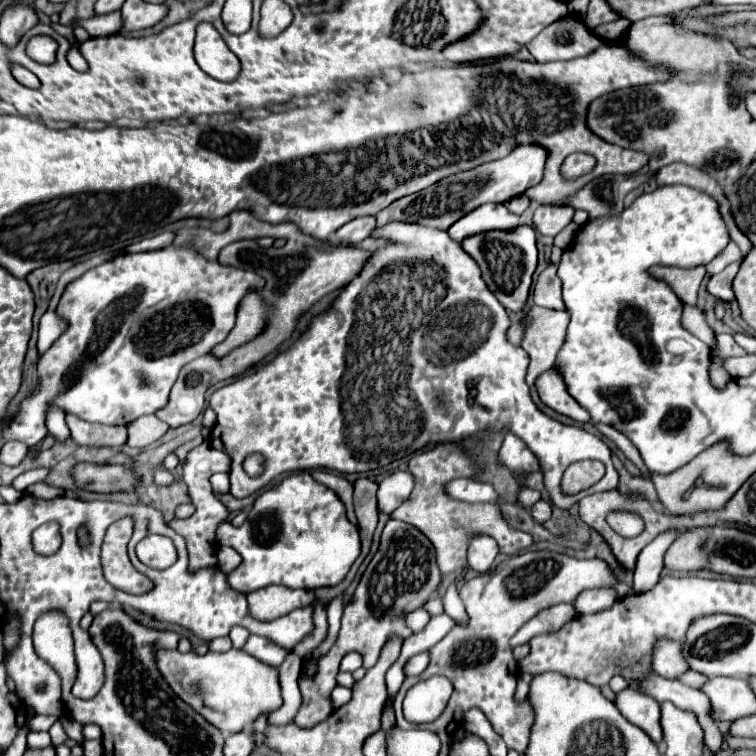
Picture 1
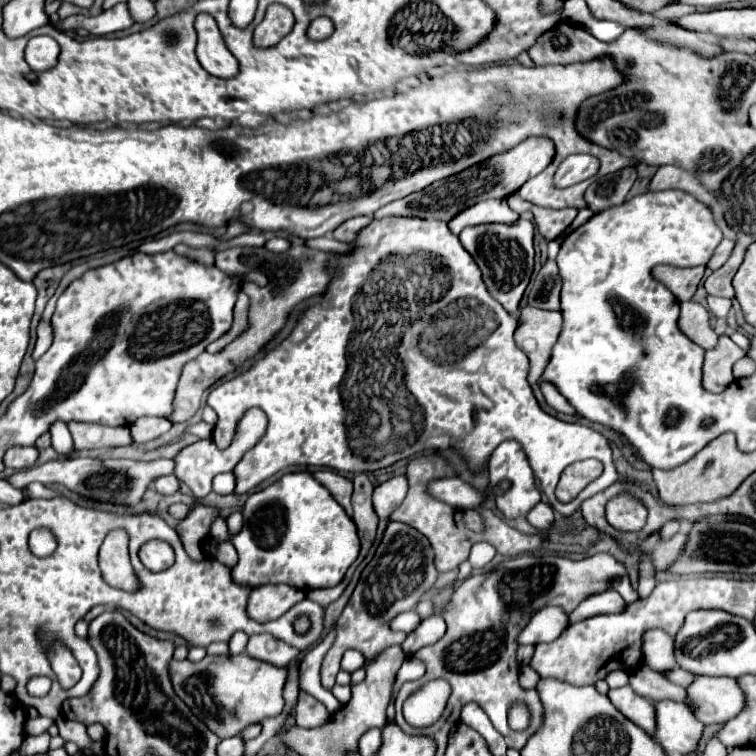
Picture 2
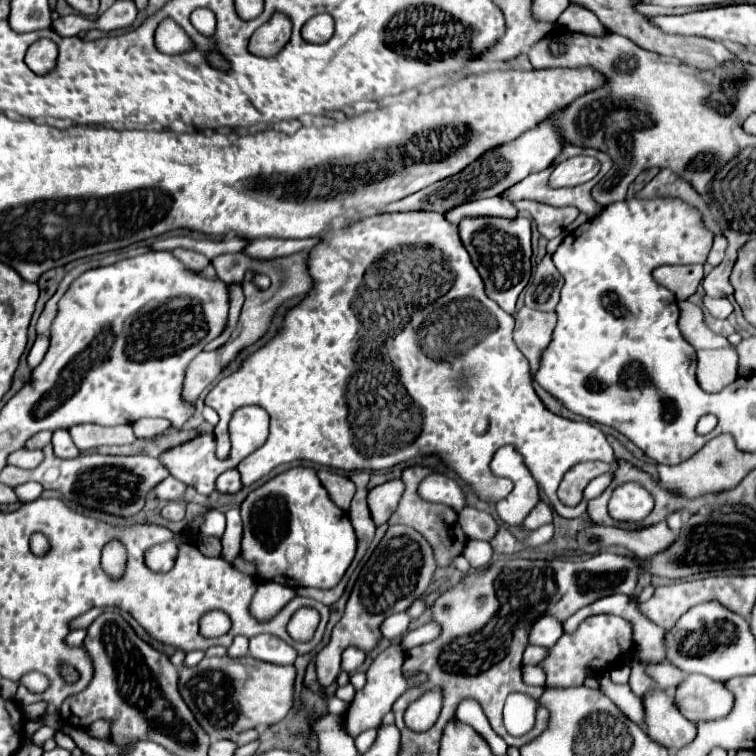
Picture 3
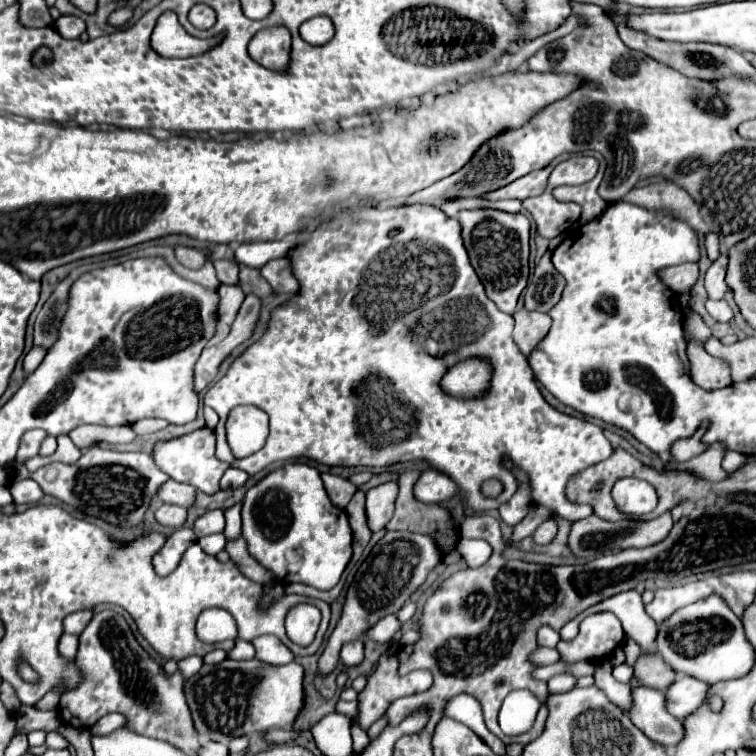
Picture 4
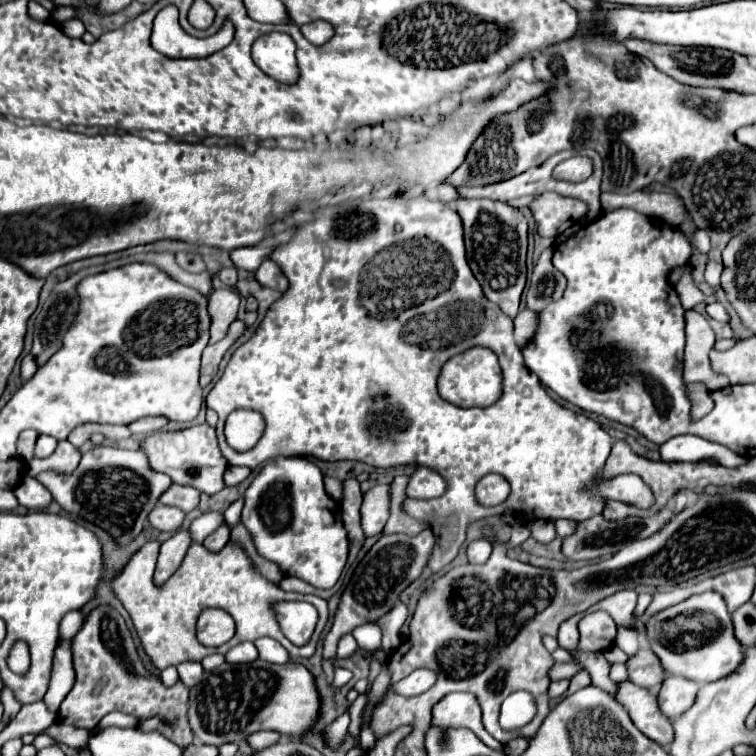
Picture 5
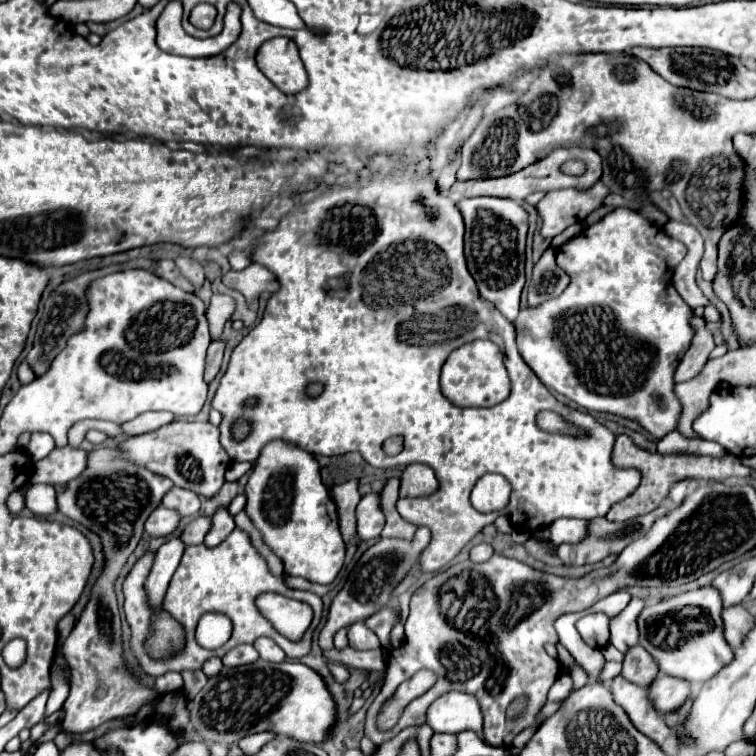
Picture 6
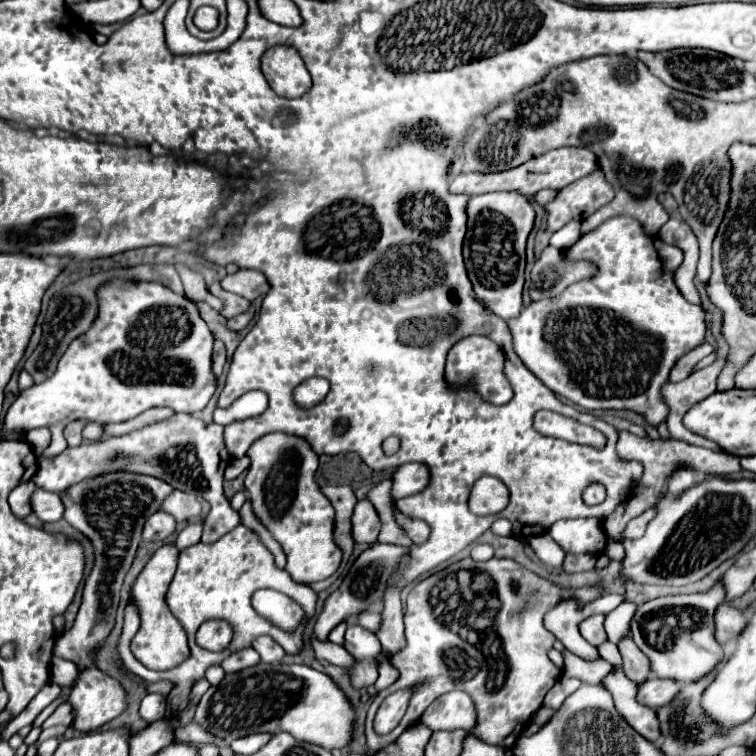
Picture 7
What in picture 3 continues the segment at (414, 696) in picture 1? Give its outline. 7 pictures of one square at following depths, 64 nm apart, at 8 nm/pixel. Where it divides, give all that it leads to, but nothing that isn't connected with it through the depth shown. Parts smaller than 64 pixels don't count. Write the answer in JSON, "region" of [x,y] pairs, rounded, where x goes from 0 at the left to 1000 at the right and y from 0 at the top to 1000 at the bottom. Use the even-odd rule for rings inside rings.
{"region":[[[571,913],[563,921],[553,923],[540,934],[540,942],[534,944],[537,960],[542,966],[566,966],[582,944],[582,931],[585,931],[582,913]]]}

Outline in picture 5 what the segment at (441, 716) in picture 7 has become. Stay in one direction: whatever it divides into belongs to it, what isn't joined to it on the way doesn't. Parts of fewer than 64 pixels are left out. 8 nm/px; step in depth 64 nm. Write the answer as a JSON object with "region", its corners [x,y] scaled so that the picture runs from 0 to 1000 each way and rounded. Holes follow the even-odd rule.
{"region":[[[598,915],[579,926],[571,937],[571,960],[577,963],[622,963],[643,987],[653,992],[667,992],[661,981],[656,981],[638,960],[638,942],[630,921]]]}

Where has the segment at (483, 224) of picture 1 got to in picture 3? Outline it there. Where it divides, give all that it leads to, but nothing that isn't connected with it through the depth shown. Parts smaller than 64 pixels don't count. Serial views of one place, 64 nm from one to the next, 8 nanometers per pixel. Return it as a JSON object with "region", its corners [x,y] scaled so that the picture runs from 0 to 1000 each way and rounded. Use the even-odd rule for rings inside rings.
{"region":[[[640,262],[640,265],[624,265],[619,270],[608,270],[603,275],[595,275],[590,280],[590,291],[598,296],[606,296],[611,286],[667,286],[680,288],[685,278],[675,265],[667,262]]]}

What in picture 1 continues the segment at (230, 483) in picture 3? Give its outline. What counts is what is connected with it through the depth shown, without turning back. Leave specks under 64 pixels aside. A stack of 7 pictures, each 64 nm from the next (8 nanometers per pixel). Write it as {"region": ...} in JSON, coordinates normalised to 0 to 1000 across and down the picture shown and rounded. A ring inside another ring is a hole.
{"region":[[[283,627],[278,632],[280,638],[280,646],[286,653],[299,653],[304,648],[304,630],[302,627]]]}

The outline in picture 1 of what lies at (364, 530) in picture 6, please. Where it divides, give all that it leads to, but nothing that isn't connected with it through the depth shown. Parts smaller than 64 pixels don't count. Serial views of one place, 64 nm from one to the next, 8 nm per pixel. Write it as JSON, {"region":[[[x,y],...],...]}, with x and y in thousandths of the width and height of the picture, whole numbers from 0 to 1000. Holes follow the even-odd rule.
{"region":[[[521,624],[500,643],[500,675],[519,680],[545,651],[548,635],[542,624]]]}

